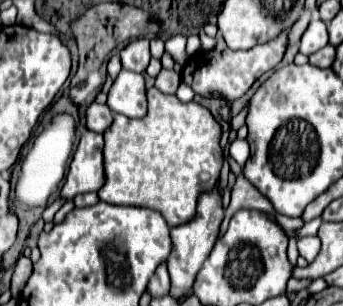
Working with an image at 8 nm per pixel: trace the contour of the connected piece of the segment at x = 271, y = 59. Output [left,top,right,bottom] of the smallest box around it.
[182,31,288,101]

